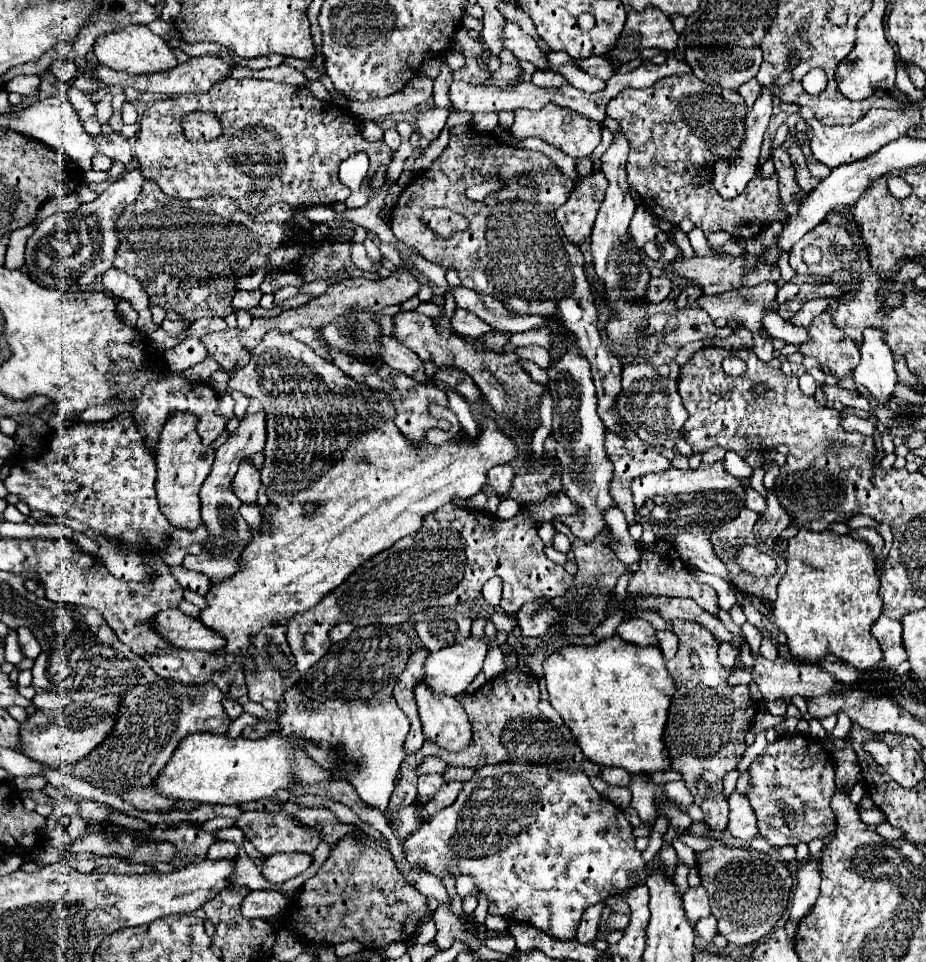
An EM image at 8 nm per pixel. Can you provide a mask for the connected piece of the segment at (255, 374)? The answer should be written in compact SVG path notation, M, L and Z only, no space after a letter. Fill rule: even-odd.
M275 330L263 336L261 344L251 354L251 362L245 368L231 372L229 390L239 390L247 398L255 398L255 400L259 400L263 404L263 410L265 410L265 416L267 416L267 442L265 442L265 450L263 450L265 460L263 460L263 468L261 468L261 484L267 488L267 496L269 496L269 502L267 502L267 506L263 510L265 520L263 520L261 528L259 530L251 530L251 540L247 540L247 544L243 546L243 552L239 552L237 572L233 576L229 576L227 580L221 580L219 584L211 582L211 588L205 594L207 608L201 610L201 614L199 614L199 620L205 626L209 626L219 636L225 636L225 646L221 648L221 652L227 652L229 656L235 656L235 664L231 664L231 672L237 672L237 668L243 668L243 672L255 672L255 664L251 664L251 658L247 656L247 650L251 646L251 638L263 626L267 626L269 622L271 624L287 624L287 620L291 620L291 616L295 616L295 612L305 612L307 608L313 608L315 604L319 604L319 600L323 600L323 596L331 594L339 584L343 584L347 580L347 576L351 576L359 566L363 566L367 560L371 560L371 556L391 548L403 536L411 536L411 534L419 532L421 526L423 526L423 516L439 510L443 504L449 504L455 498L471 498L471 496L475 496L477 492L483 490L489 468L493 468L495 464L509 464L511 460L517 458L517 444L513 444L513 438L505 436L497 428L497 424L493 420L489 420L489 418L483 418L483 426L479 428L477 438L471 438L471 436L467 436L463 432L463 438L447 440L441 446L433 446L425 438L423 444L419 444L419 448L415 448L415 444L411 444L393 426L395 408L391 404L391 396L387 396L385 392L371 392L371 388L367 388L367 384L365 386L363 384L355 384L355 380L345 376L345 372L341 372L341 368L335 368L335 364L325 362L307 344L301 344L291 334L279 334ZM327 386L337 386L339 392L333 392ZM305 504L315 504L315 512L311 516L307 516L307 512L303 512Z

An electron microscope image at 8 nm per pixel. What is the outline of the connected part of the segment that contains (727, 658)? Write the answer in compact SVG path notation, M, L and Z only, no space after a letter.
M721 644L719 646L719 664L723 666L723 668L733 668L733 664L735 664L735 648L731 646L731 644Z

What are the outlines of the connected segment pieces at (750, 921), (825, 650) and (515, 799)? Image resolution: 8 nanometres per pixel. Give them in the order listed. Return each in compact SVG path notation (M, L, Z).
M721 844L701 852L699 874L701 884L709 892L711 914L719 922L719 932L727 938L727 942L735 946L753 944L771 932L787 908L789 892L793 886L791 872L781 860L775 860L757 850Z
M801 528L797 536L789 538L787 554L789 564L777 588L773 616L777 630L787 636L789 652L805 664L817 664L827 656L835 656L857 670L869 670L877 666L883 658L883 652L875 636L871 636L871 624L881 616L883 602L879 598L879 574L873 564L871 548L863 540L849 534L839 536L829 530L811 532L809 528Z
M485 764L483 768L479 768L479 770L475 770L475 774L473 774L473 778L471 780L467 780L465 784L463 784L463 792L457 796L457 800L455 800L455 804L451 804L449 808L445 808L445 810L441 810L441 812L437 812L429 822L423 822L411 836L409 836L409 840L405 842L405 858L411 862L411 864L421 864L423 868L427 868L429 872L433 872L433 874L437 874L439 878L443 878L441 874L445 874L445 872L451 872L451 874L471 874L473 878L475 878L475 882L477 882L477 890L483 890L483 892L487 892L487 896L489 896L489 914L497 914L497 916L505 916L507 920L517 920L517 922L529 922L531 926L535 926L535 928L539 928L539 930L543 930L545 934L549 934L549 936L555 936L555 938L559 938L559 940L573 940L573 936L575 936L575 930L577 930L577 924L579 924L579 920L581 920L581 914L591 906L591 904L597 904L597 902L605 902L607 898L611 898L611 896L617 896L617 894L621 894L621 892L627 892L627 890L631 890L631 888L635 888L637 884L639 884L639 872L643 872L645 870L645 866L647 866L647 862L643 860L643 854L635 848L635 834L633 834L633 826L627 822L627 818L623 816L623 812L613 804L613 802L609 802L609 800L605 800L593 786L591 786L591 780L589 780L589 776L585 774L585 772L579 772L579 770L549 770L549 768L545 768L545 766L531 766L531 764Z

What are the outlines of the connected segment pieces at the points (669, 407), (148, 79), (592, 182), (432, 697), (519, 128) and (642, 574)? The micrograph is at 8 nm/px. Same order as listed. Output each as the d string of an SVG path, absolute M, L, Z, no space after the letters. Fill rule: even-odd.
M629 364L621 374L623 388L619 392L619 416L637 432L645 442L665 444L667 440L679 438L679 428L687 420L687 410L683 408L681 396L677 392L677 382L671 378L659 378L651 364Z
M199 56L199 58L189 58L187 62L177 64L175 68L171 68L167 72L159 72L159 74L153 72L151 76L127 76L127 74L117 76L115 74L113 86L121 86L121 88L133 86L141 92L155 92L155 94L167 94L167 96L181 96L181 94L189 94L189 92L201 94L201 92L209 90L217 80L229 76L231 68L233 68L233 64L223 62L219 56Z
M595 172L587 180L577 182L567 202L555 210L555 216L571 244L579 246L579 242L585 242L591 236L591 228L603 202L605 190L607 178L603 172Z
M421 682L415 688L415 700L423 724L423 734L429 742L449 752L459 752L471 744L471 724L457 698L433 694L427 684Z
M547 104L535 112L517 110L511 132L519 140L529 138L529 136L537 136L537 138L545 140L547 144L553 144L555 148L573 156L573 158L589 156L597 148L597 144L601 142L601 126L599 124L595 124L593 120L587 120L585 116L579 116L579 112L571 112L569 108L561 108L557 104Z
M667 536L667 538L657 538L653 546L649 548L643 548L643 554L641 554L641 562L639 562L639 570L633 574L633 580L629 584L629 590L627 594L649 594L649 596L681 596L681 598L691 598L695 600L703 610L711 612L711 614L717 614L719 610L719 604L717 604L717 594L711 586L705 586L705 584L699 584L693 574L691 574L691 568L687 568L675 546L671 546L673 540Z

